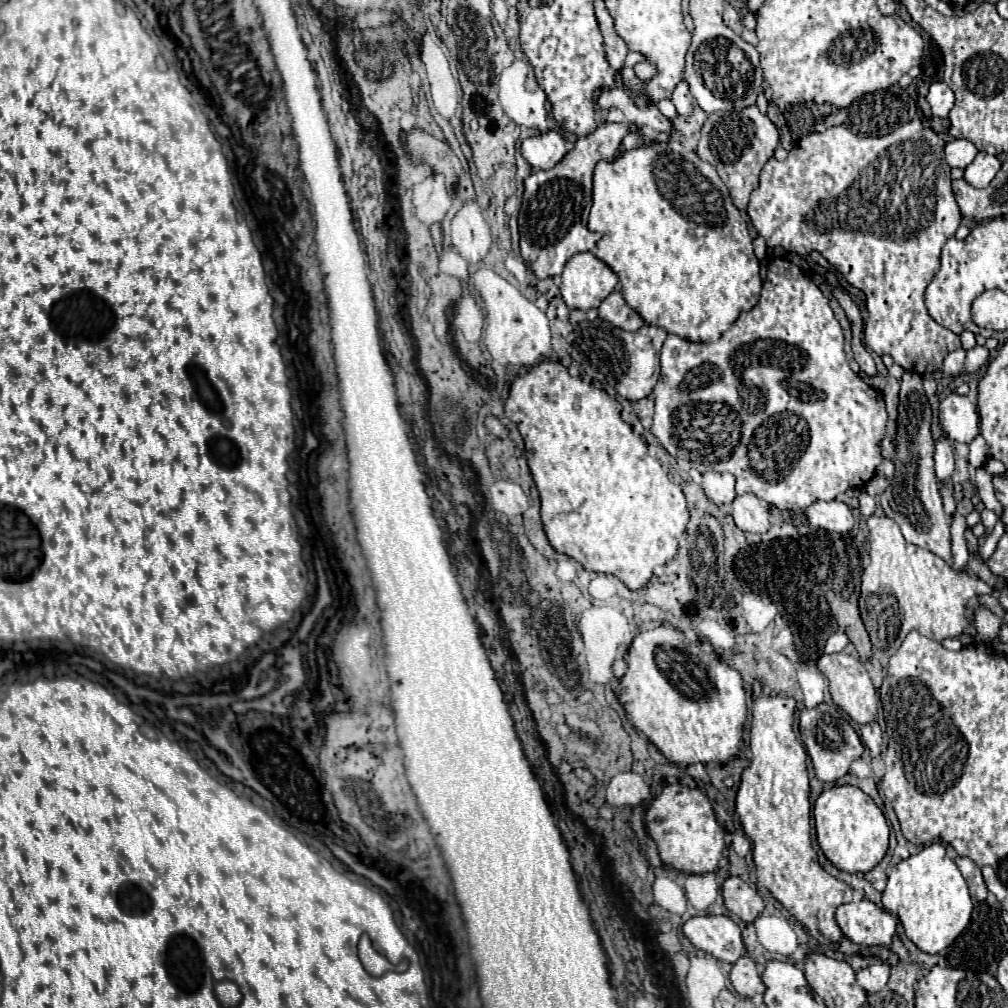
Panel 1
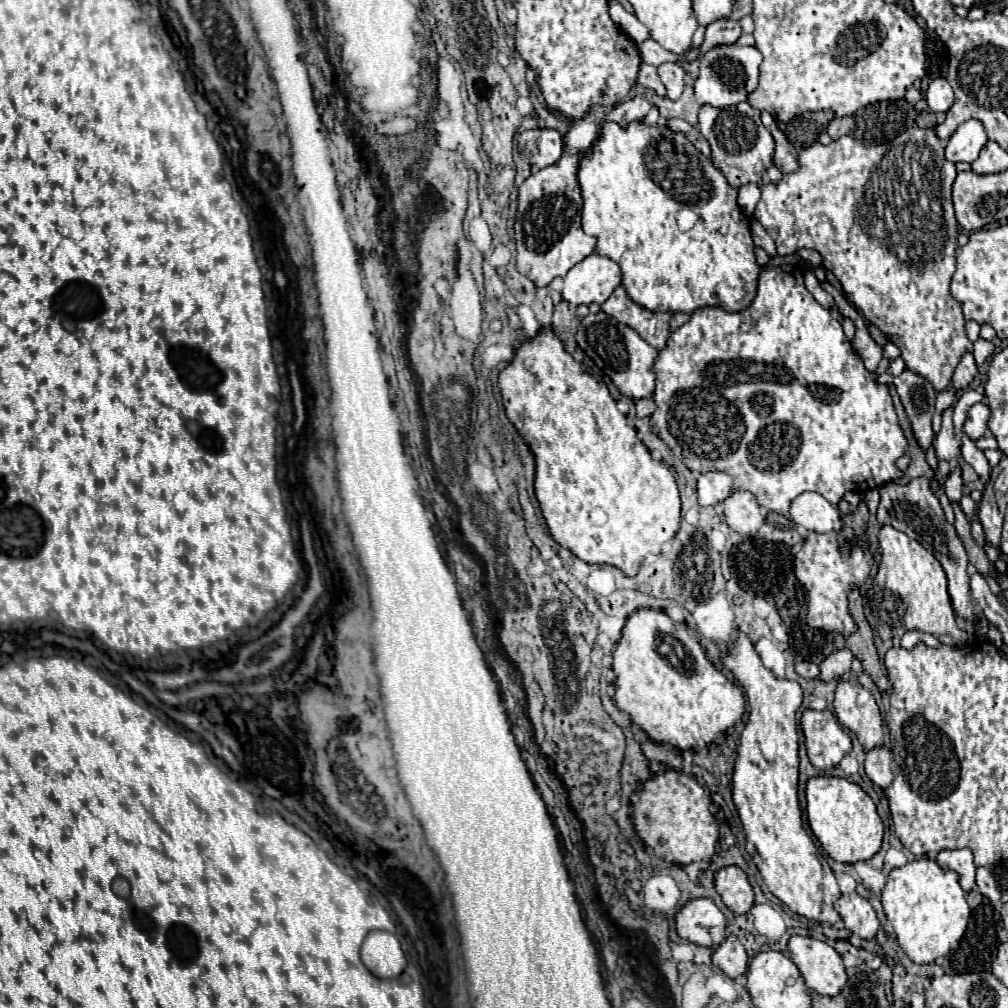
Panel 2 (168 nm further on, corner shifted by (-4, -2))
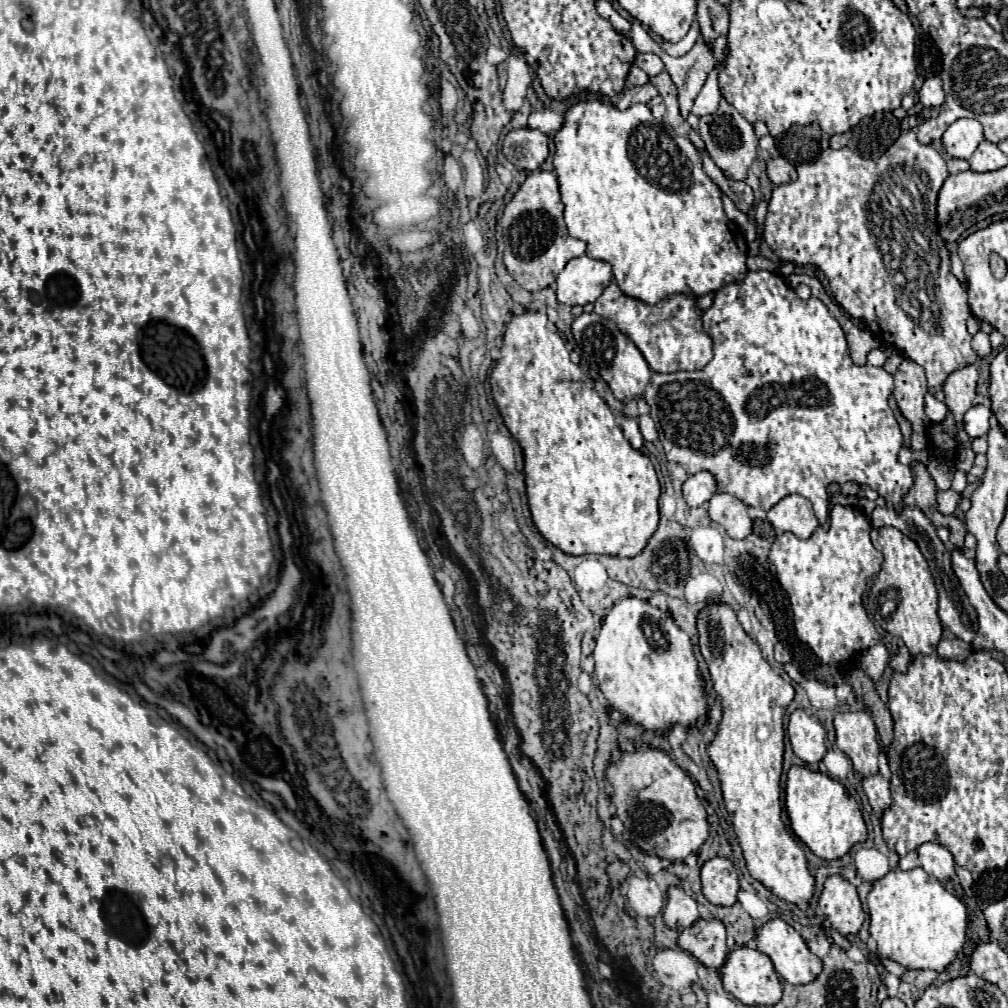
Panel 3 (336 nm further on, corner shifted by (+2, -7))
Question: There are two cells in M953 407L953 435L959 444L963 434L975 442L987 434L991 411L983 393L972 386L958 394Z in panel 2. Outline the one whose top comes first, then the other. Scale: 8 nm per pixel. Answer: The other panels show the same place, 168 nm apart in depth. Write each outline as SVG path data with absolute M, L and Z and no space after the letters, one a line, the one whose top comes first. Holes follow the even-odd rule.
M973 386L958 394L957 400L953 404L954 413L952 413L952 424L953 435L955 435L954 437L959 444L962 443L962 435L964 434L963 424L966 421L966 417L968 417L970 407L985 400L985 395L977 392Z
M986 400L972 405L963 424L963 433L976 442L977 439L987 434L990 414L990 406L987 405Z

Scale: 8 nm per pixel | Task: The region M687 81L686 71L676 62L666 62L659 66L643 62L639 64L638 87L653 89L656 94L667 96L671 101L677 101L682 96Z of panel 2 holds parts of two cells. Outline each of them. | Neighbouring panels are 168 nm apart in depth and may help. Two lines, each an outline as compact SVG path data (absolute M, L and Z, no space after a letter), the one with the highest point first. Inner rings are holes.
M641 62L641 64L639 64L637 84L640 88L653 89L656 94L662 97L667 96L664 85L662 81L660 81L657 66Z
M666 62L657 66L657 72L662 81L667 97L671 101L677 101L682 96L685 82L688 81L686 71L681 64L676 62Z

